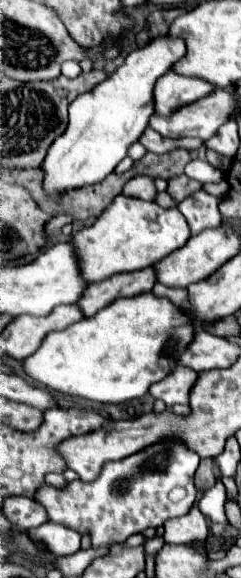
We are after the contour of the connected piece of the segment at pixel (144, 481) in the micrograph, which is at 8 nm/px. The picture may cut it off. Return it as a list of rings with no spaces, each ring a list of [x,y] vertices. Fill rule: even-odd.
[[[167,436],[123,460],[107,462],[91,482],[73,480],[63,488],[43,484],[35,492],[35,500],[47,510],[49,522],[63,524],[81,536],[89,536],[91,548],[101,548],[125,542],[131,534],[143,532],[149,526],[159,528],[165,520],[187,514],[197,494],[193,484],[197,466],[199,454],[195,454],[183,440]]]

